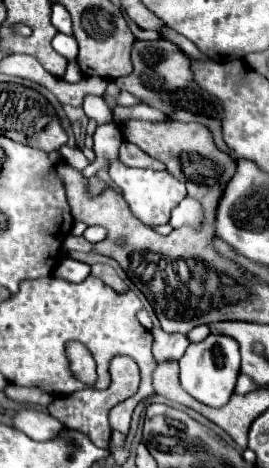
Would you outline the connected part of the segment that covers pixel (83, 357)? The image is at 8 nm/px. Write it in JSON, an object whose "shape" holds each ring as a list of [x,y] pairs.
{"shape":[[[70,342],[68,344],[68,358],[70,358],[70,368],[74,376],[84,382],[86,386],[94,386],[96,382],[96,362],[92,354],[80,344],[80,342]]]}

